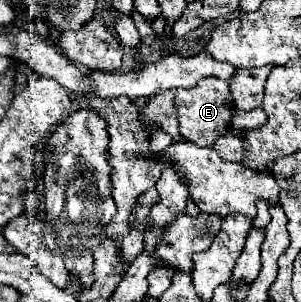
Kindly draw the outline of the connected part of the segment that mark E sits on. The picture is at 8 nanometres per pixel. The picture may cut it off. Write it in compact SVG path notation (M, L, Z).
M216 77L200 79L194 89L178 89L176 97L174 97L174 105L178 111L180 135L184 135L188 141L192 141L200 147L212 147L216 143L216 139L226 135L230 129L230 119L234 113L232 95L230 95L228 83L224 83Z

